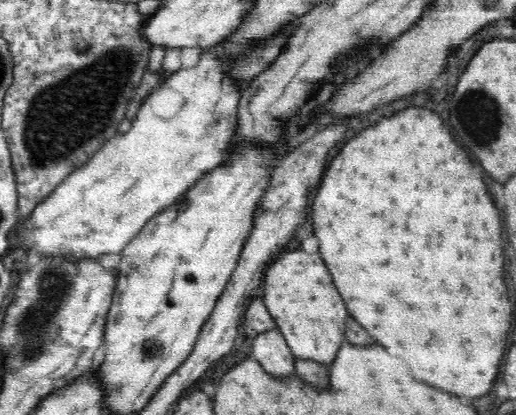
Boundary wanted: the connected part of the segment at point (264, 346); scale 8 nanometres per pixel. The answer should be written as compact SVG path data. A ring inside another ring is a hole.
M277 328L255 336L251 354L273 376L289 376L293 372L293 353Z

